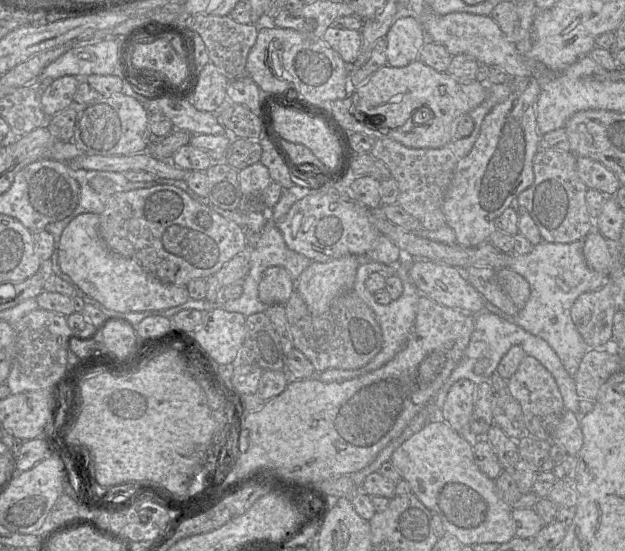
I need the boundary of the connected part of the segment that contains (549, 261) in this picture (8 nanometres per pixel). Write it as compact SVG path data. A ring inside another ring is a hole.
M584 239L572 243L542 241L533 246L527 254L506 253L510 254L510 263L506 268L527 280L531 290L530 297L513 317L507 317L492 304L490 310L485 310L512 321L525 331L545 340L571 377L577 373L579 364L589 349L572 320L571 307L578 296L585 292L597 291L608 282L608 276L594 271L586 264L583 246Z

